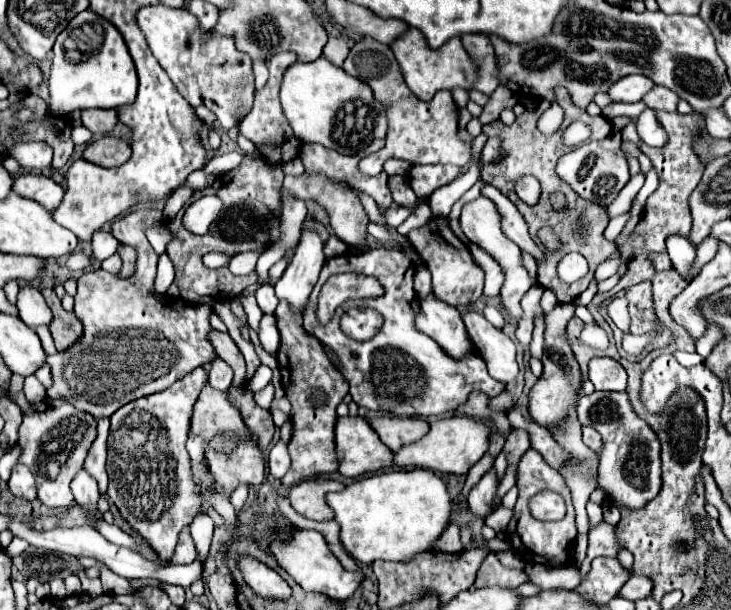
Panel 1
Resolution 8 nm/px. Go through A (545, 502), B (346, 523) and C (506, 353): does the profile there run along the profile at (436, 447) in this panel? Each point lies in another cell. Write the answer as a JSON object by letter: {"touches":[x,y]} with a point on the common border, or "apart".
{"A":"apart","B":{"touches":[422,467]},"C":"apart"}

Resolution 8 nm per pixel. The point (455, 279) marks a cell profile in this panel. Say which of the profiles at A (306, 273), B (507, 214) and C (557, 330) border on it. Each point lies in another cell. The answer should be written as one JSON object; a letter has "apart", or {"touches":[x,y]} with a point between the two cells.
{"A":"apart","B":"apart","C":"apart"}

